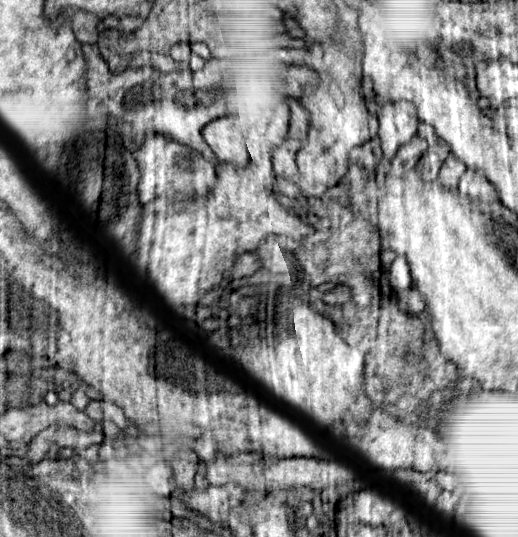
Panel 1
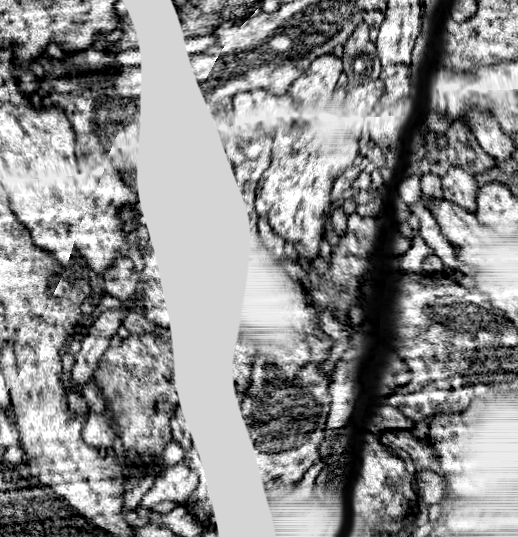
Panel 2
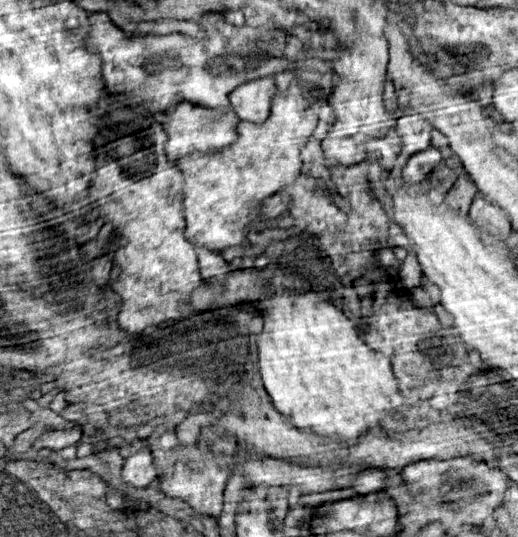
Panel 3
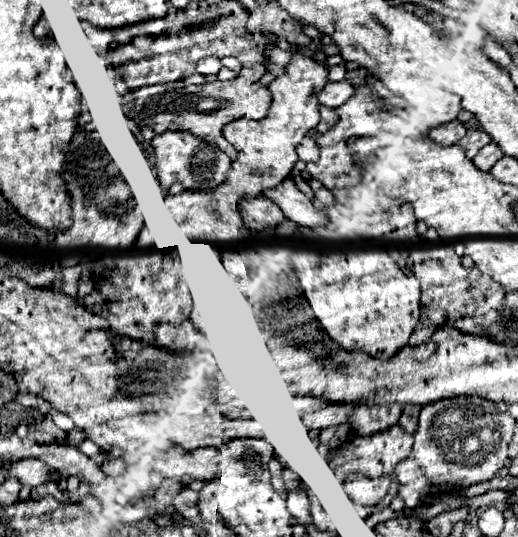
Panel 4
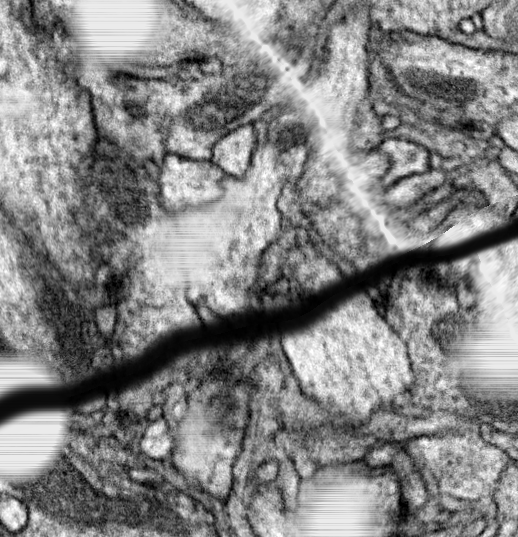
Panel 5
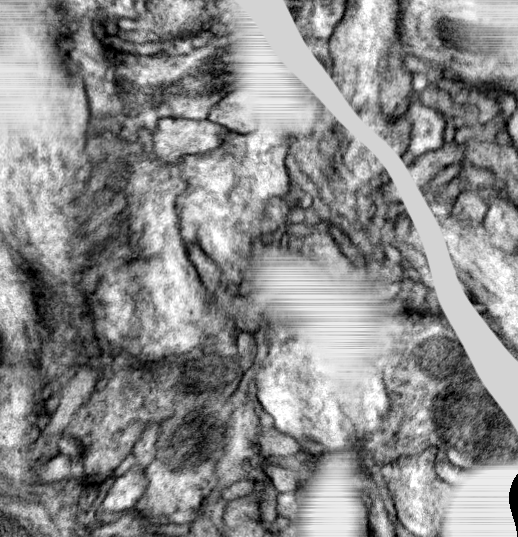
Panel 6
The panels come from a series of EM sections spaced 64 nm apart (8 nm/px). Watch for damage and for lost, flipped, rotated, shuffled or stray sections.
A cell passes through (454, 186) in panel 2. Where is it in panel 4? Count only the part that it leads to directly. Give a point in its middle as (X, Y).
(486, 159)

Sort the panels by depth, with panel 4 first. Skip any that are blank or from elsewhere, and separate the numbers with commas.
4, 1, 3, 5, 6, 2

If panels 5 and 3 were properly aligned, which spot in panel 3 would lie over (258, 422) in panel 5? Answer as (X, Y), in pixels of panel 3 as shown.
(246, 450)

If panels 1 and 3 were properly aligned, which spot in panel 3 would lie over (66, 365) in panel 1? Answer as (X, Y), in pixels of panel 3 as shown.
(44, 376)

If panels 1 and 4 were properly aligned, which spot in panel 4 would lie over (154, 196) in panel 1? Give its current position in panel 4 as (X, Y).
(177, 180)

